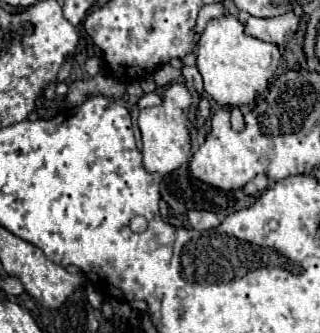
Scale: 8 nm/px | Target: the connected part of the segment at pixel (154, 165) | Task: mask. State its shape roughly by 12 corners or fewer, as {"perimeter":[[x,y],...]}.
{"perimeter":[[183,83],[141,109],[143,167],[167,175],[191,157],[189,111]]}

